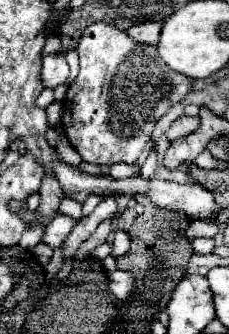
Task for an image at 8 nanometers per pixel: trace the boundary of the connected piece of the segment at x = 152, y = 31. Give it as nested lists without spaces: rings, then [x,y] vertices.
[[[140,22],[140,24],[134,24],[132,28],[128,28],[128,34],[136,42],[158,44],[158,32],[160,30],[162,30],[162,26],[158,22]]]

